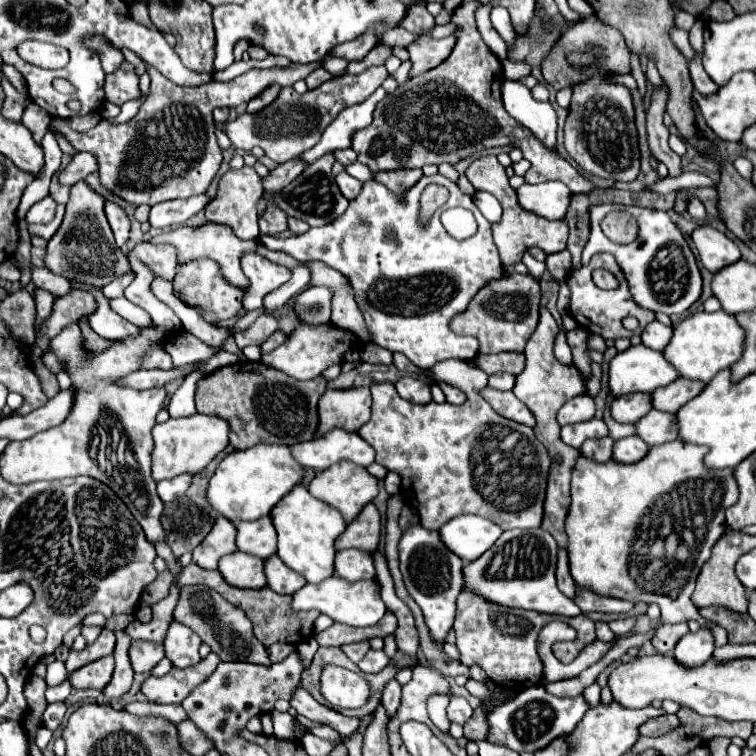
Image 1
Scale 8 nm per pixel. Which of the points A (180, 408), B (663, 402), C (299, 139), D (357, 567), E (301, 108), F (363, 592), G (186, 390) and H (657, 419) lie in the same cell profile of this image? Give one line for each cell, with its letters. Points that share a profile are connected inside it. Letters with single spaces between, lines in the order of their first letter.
A G
B
C E
D
F
H

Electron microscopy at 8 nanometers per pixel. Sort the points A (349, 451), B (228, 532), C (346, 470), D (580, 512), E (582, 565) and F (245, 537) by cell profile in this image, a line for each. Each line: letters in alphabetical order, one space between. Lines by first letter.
A
B
C
D E
F

